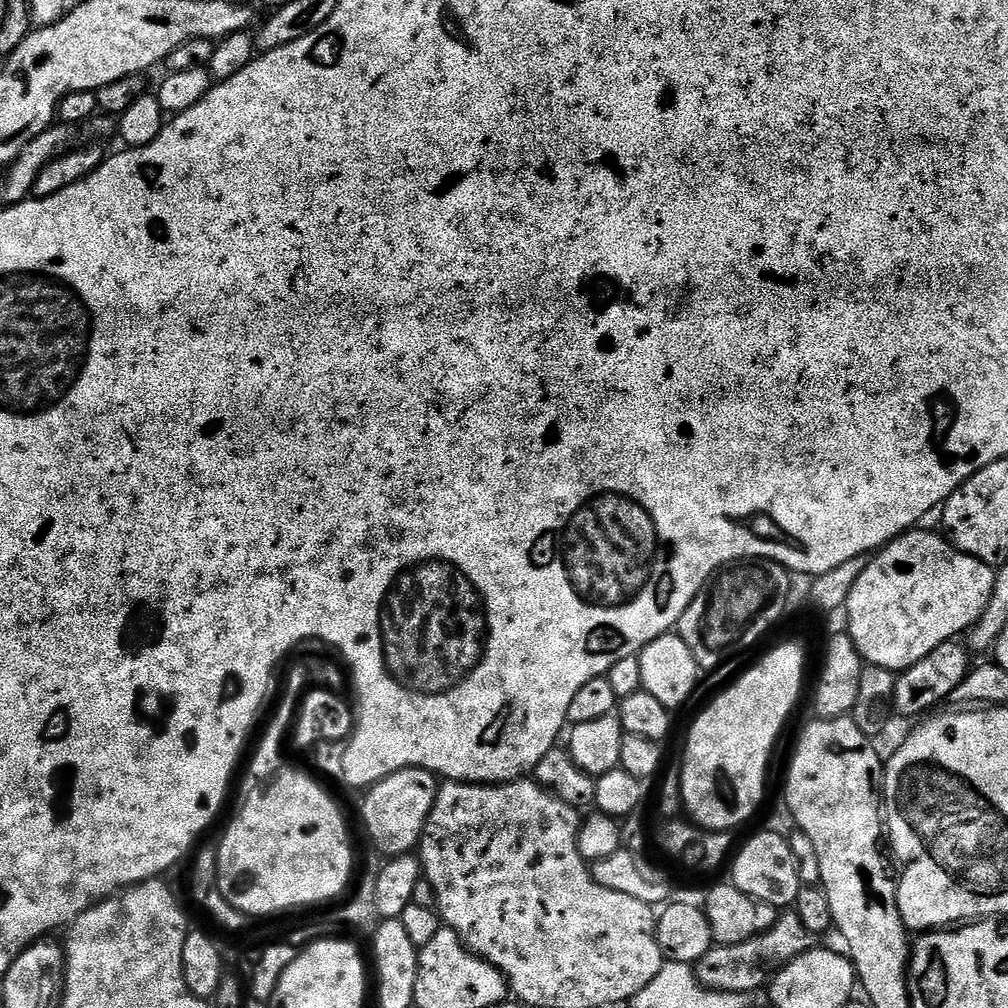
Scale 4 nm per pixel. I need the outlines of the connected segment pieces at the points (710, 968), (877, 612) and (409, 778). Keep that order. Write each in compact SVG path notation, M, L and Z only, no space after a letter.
M795 910L785 911L777 915L774 926L768 932L758 934L746 942L738 942L738 946L716 944L702 957L697 964L696 977L702 986L719 992L747 992L767 989L773 976L776 976L790 961L813 947L814 937L806 930L802 918L798 918Z
M909 530L884 545L868 560L866 570L858 574L858 582L848 595L846 631L860 656L868 664L882 666L897 674L922 662L930 650L947 640L956 640L980 621L980 616L992 597L996 573L993 565L982 562L965 552L959 552L939 531Z
M403 768L382 778L363 793L364 828L372 844L385 857L407 856L419 845L436 801L438 777L425 768Z

